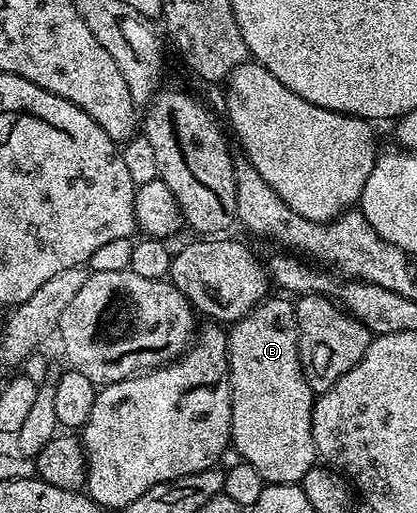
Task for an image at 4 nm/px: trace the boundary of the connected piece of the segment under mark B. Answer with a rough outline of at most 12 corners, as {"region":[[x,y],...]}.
{"region":[[294,304],[227,333],[231,439],[272,485],[317,465]]}

